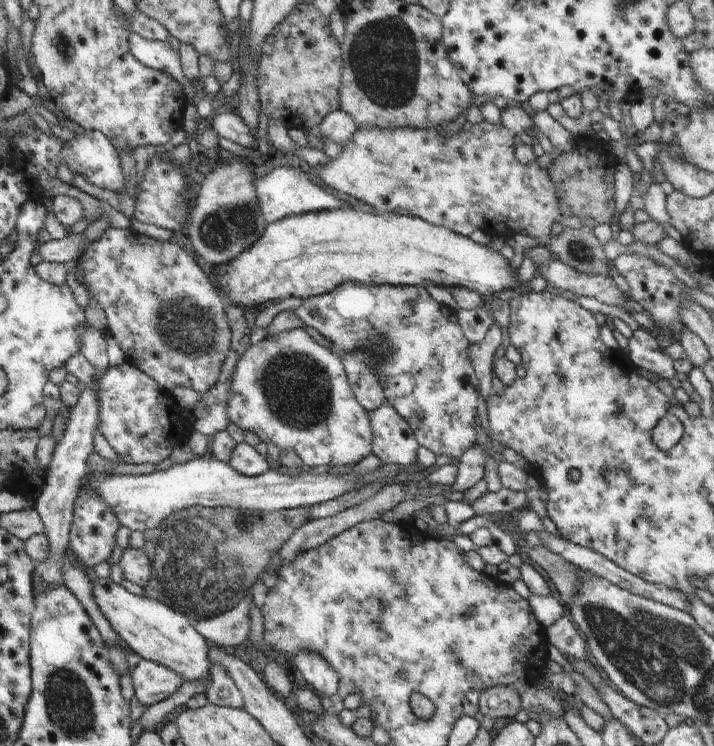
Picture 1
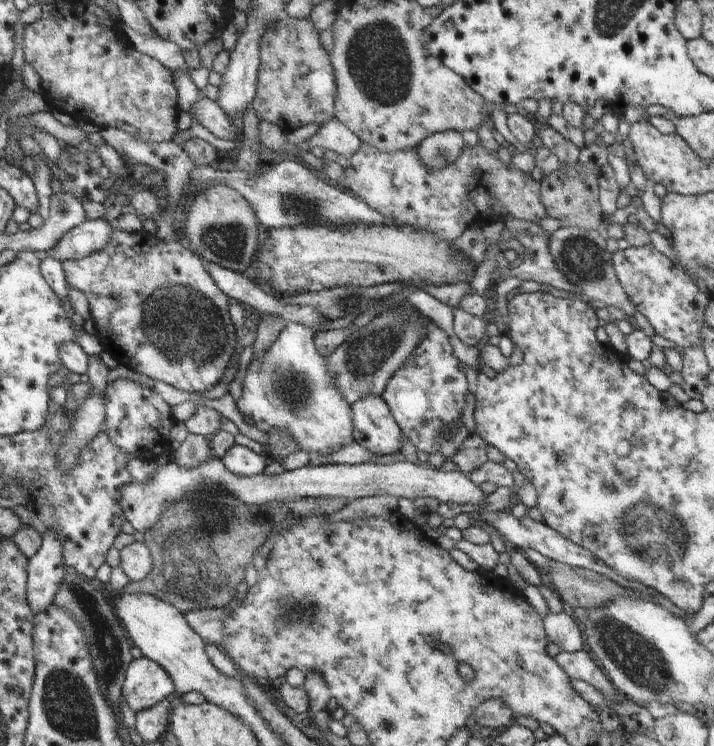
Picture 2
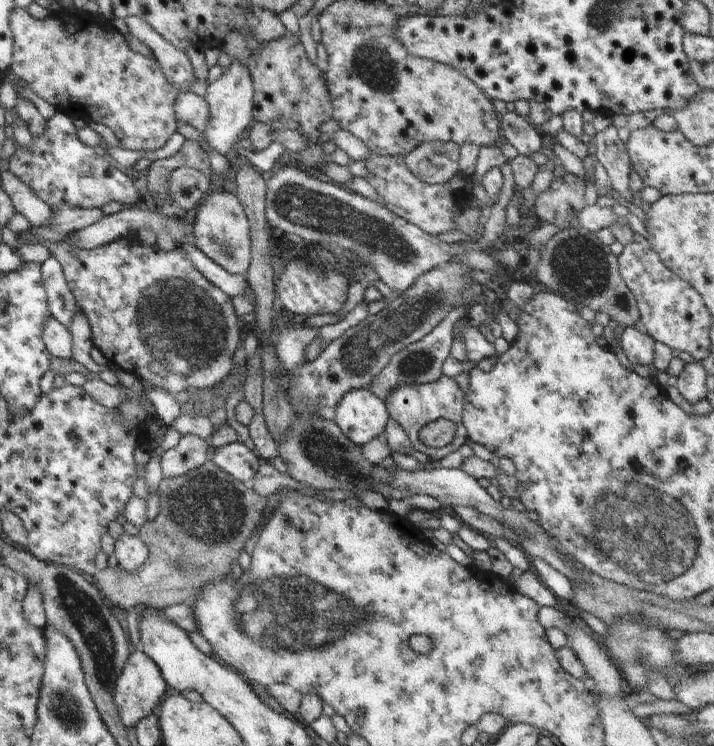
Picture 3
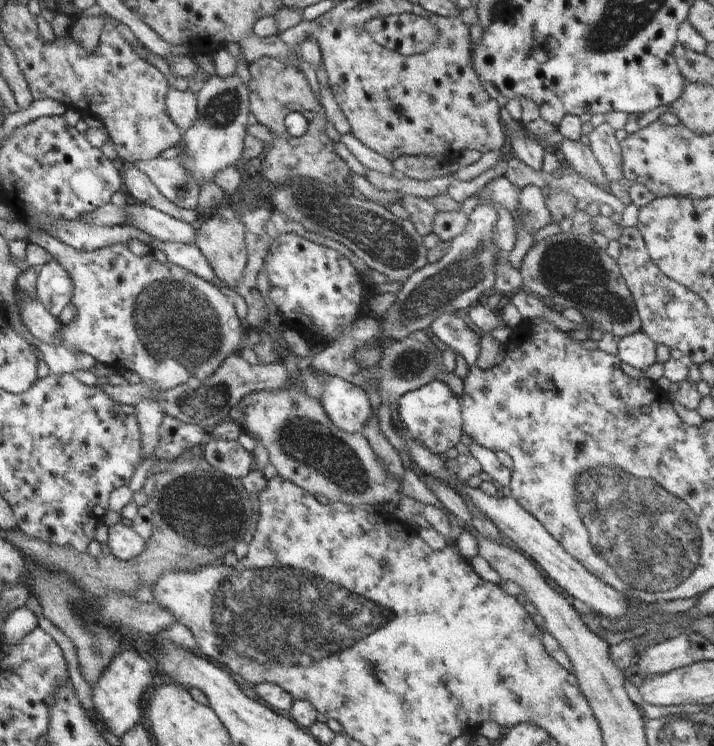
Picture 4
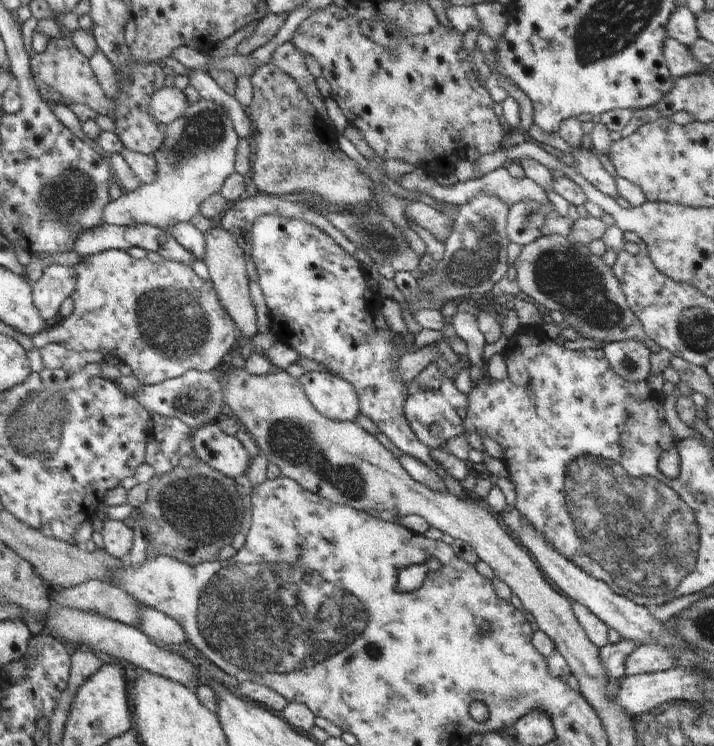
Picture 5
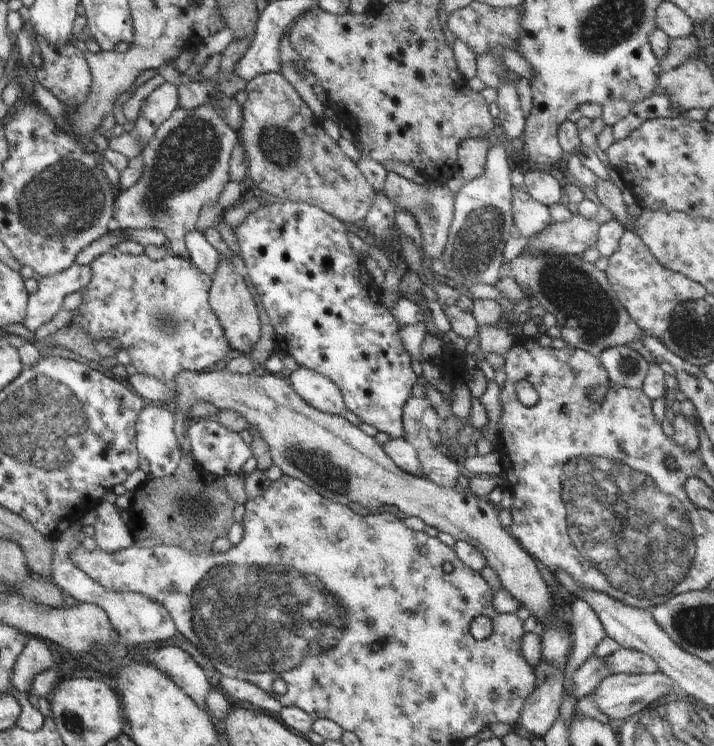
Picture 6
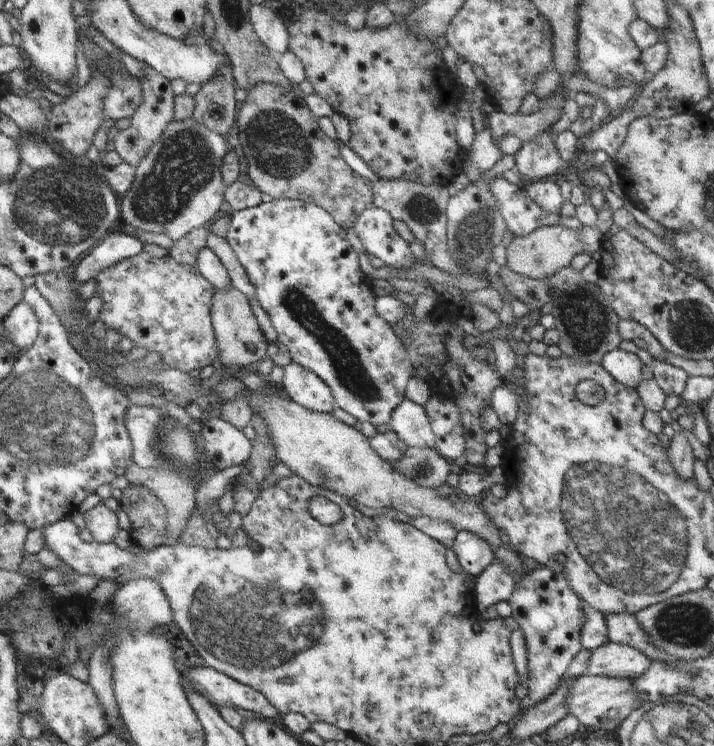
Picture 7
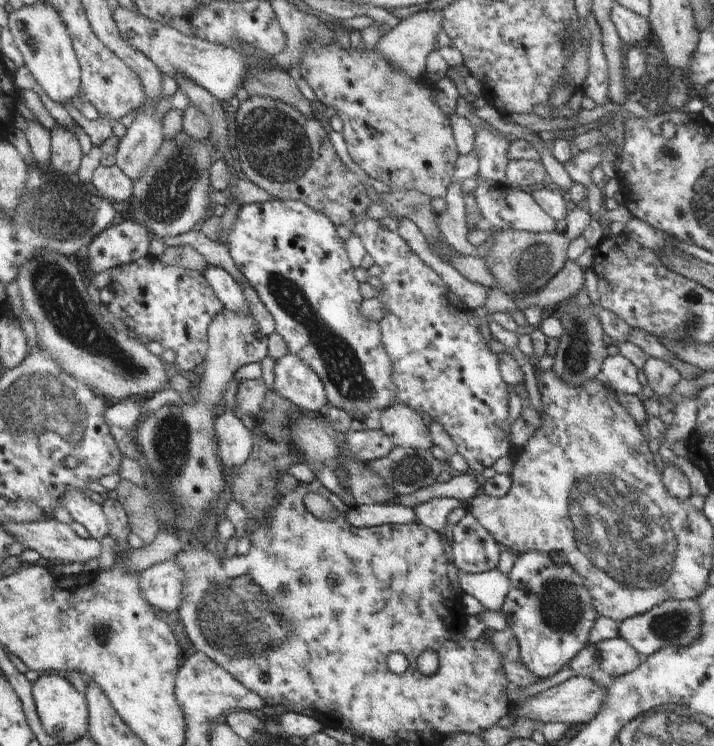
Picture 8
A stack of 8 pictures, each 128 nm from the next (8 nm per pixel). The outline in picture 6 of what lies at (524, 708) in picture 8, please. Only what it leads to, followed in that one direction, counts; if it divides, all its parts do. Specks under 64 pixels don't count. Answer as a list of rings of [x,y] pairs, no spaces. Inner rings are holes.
[[[662,672],[652,675],[632,675],[627,673],[616,673],[605,677],[593,690],[592,700],[594,704],[607,716],[610,721],[626,721],[636,712],[651,707],[652,702],[673,692],[681,693],[678,686],[668,679]]]

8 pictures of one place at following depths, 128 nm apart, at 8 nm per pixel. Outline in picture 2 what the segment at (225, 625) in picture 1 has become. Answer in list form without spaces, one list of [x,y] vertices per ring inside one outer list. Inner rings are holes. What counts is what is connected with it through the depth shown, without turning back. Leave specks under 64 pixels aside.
[[[226,607],[192,610],[183,614],[190,628],[205,642],[218,645],[224,642],[224,616],[228,616]]]

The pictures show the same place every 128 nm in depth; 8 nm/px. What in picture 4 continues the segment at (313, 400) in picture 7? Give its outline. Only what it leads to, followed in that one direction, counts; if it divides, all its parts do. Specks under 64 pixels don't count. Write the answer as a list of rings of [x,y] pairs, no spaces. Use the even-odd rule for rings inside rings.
[[[341,377],[324,378],[320,402],[328,418],[348,434],[363,434],[366,422],[374,416],[372,402],[364,389]]]

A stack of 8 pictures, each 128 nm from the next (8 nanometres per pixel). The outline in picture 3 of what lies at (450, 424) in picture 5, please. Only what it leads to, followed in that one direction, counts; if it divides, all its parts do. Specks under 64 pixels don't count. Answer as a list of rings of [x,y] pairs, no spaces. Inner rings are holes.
[[[441,374],[440,378],[434,380],[434,382],[424,384],[402,384],[402,386],[396,386],[396,388],[388,394],[385,405],[389,416],[404,428],[404,431],[410,438],[410,442],[412,442],[413,448],[420,452],[424,452],[431,460],[442,460],[447,454],[458,451],[459,448],[469,440],[466,426],[464,426],[464,422],[462,422],[464,394],[456,380],[452,377]],[[439,418],[454,422],[456,434],[454,434],[454,439],[450,444],[435,449],[434,447],[429,447],[422,443],[420,439],[418,439],[418,434],[426,424],[434,422],[434,420],[438,420]]]

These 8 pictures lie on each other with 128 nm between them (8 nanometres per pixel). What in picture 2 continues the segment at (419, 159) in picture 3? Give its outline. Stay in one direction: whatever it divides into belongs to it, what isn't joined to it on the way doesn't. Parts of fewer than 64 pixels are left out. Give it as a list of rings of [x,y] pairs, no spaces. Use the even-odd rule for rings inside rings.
[[[456,130],[438,132],[418,144],[418,158],[428,170],[442,170],[456,162],[464,146],[462,135]]]

